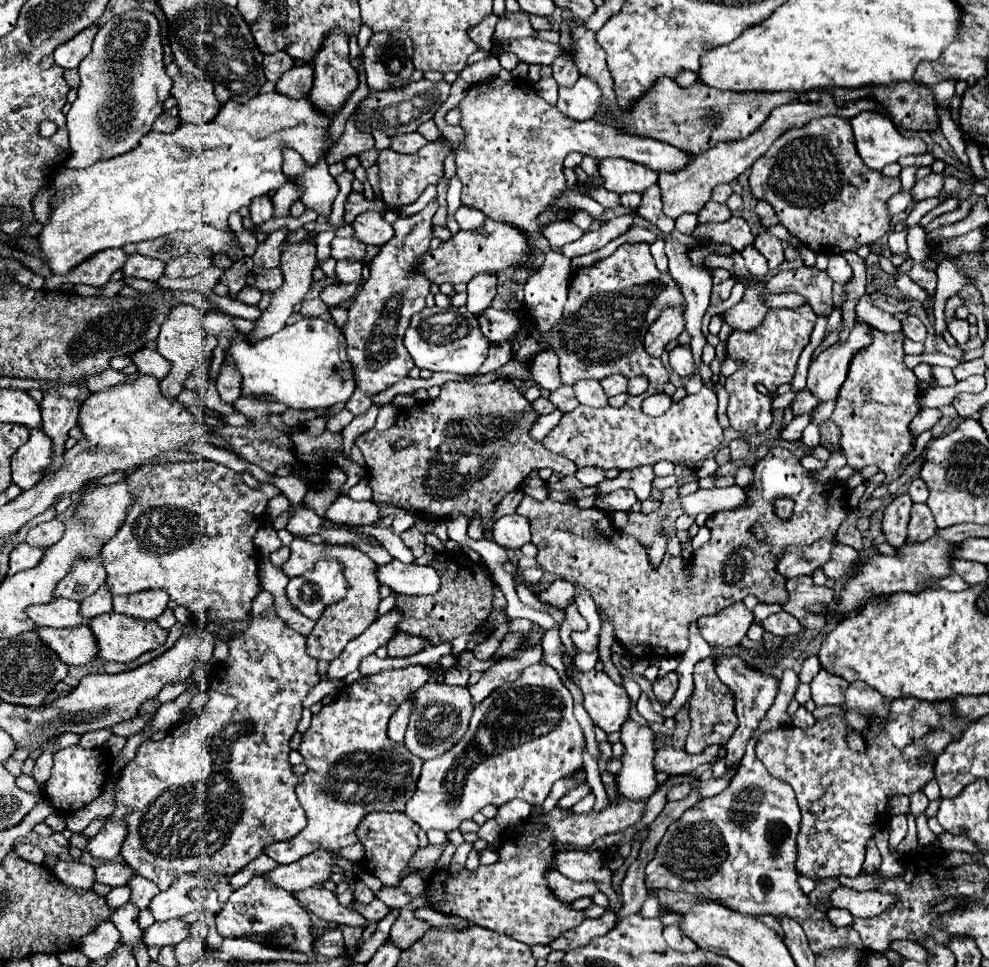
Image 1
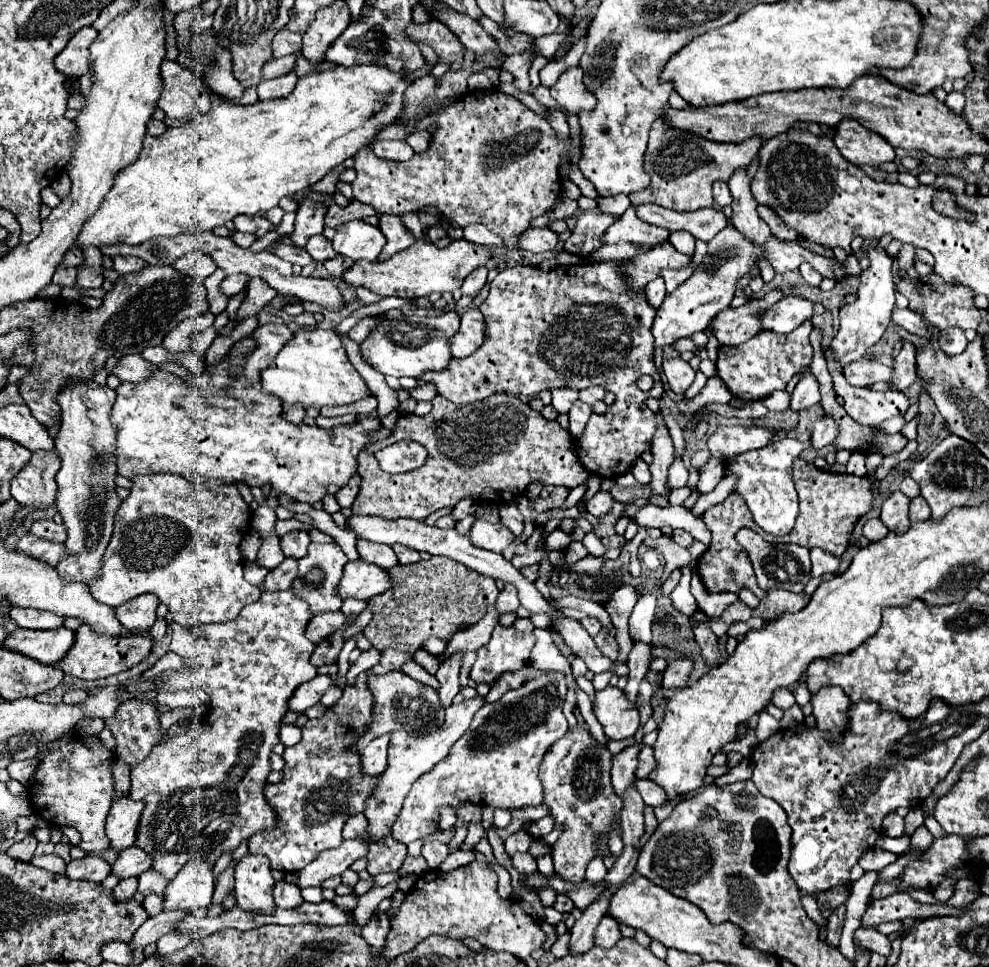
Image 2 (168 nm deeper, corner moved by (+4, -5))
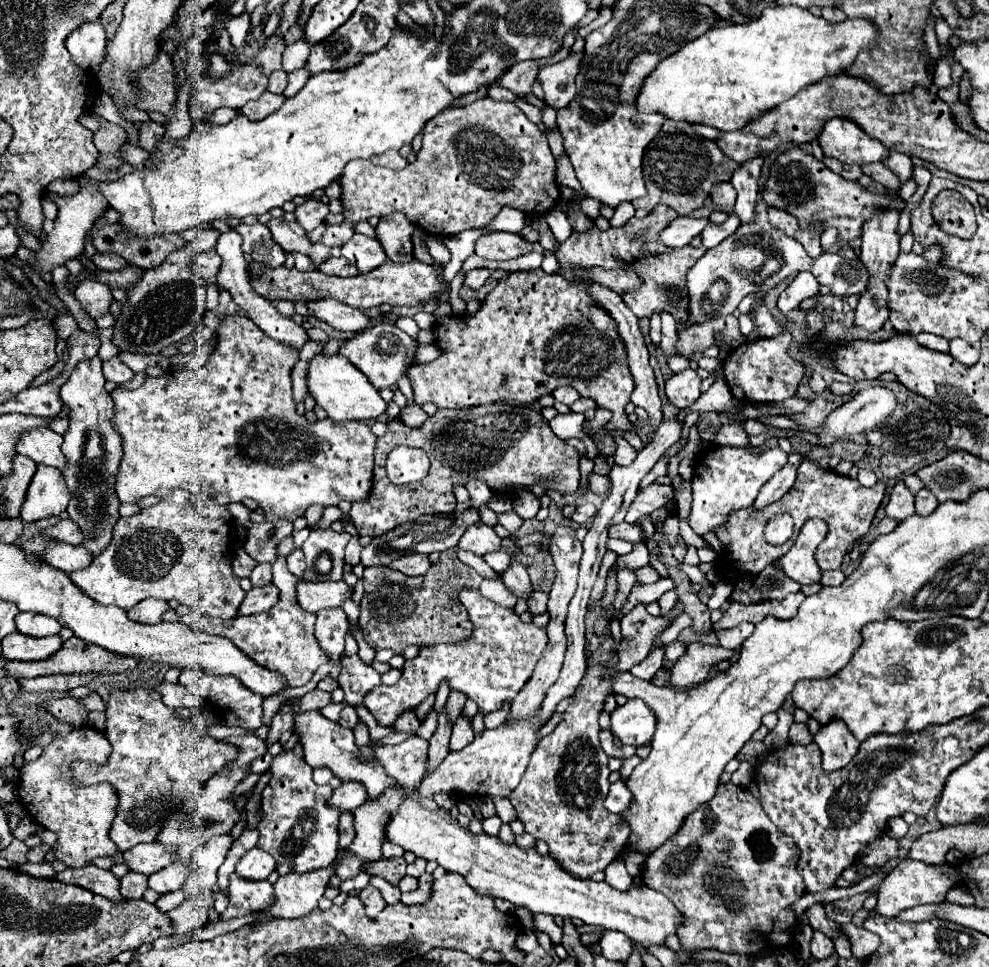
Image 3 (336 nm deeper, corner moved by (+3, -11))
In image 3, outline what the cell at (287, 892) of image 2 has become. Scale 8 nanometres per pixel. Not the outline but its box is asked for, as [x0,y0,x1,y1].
[219,874,275,920]

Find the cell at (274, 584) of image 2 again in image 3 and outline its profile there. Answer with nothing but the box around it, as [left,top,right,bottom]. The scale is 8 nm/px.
[241,584,279,616]

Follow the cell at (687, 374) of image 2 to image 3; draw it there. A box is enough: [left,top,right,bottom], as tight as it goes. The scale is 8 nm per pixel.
[665,368,701,408]

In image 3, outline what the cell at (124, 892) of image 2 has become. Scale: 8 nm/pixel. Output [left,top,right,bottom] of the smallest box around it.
[121,872,147,898]

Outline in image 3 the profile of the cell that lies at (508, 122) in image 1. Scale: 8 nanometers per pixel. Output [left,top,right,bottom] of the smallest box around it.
[313,96,560,266]

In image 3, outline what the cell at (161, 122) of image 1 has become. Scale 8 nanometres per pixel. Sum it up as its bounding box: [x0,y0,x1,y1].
[139,122,165,150]

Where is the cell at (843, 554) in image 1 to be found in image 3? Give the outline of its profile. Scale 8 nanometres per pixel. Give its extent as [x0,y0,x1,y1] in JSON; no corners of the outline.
[777,520,825,584]

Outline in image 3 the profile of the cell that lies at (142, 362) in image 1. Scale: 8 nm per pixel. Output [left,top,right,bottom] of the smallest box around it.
[103,356,135,386]

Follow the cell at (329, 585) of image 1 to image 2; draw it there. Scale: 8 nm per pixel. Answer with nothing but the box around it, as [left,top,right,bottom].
[292,542,348,614]

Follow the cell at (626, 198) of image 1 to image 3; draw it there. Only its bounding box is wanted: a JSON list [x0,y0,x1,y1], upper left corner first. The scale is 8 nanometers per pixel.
[701,214,739,248]

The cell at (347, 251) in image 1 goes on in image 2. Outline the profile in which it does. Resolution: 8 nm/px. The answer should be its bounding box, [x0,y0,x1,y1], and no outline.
[304,234,336,262]

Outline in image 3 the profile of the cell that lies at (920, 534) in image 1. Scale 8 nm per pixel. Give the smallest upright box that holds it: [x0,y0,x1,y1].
[915,488,939,516]

